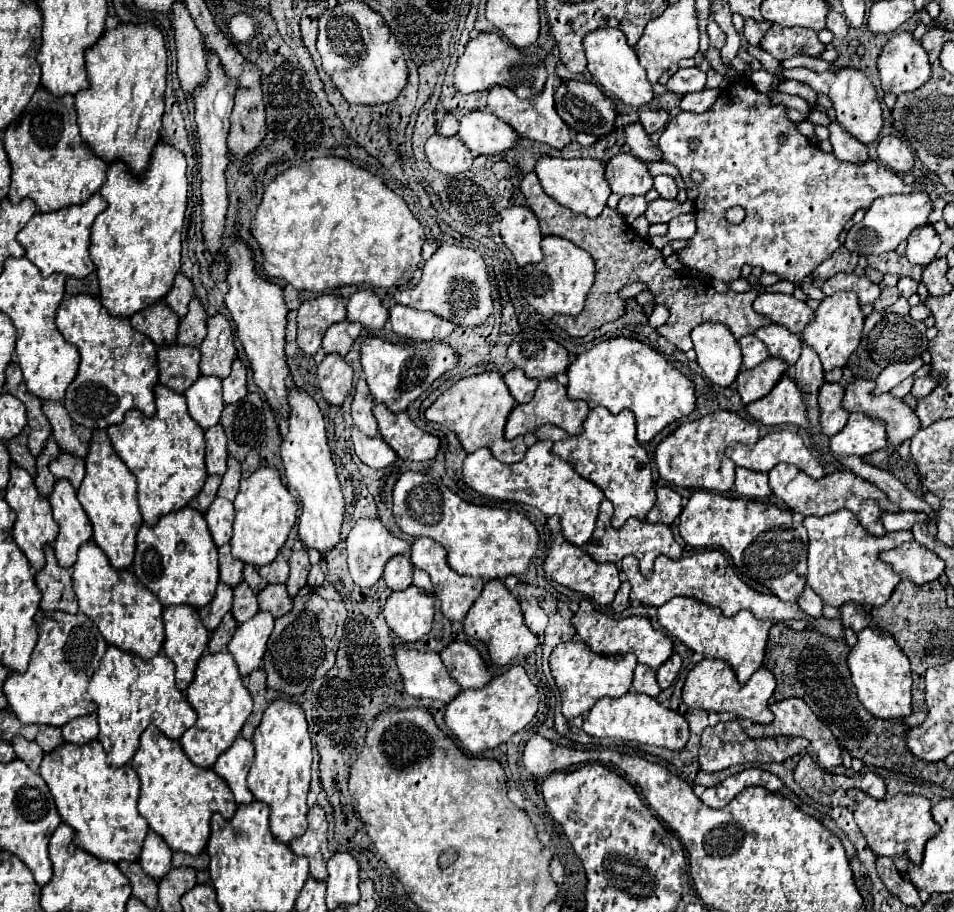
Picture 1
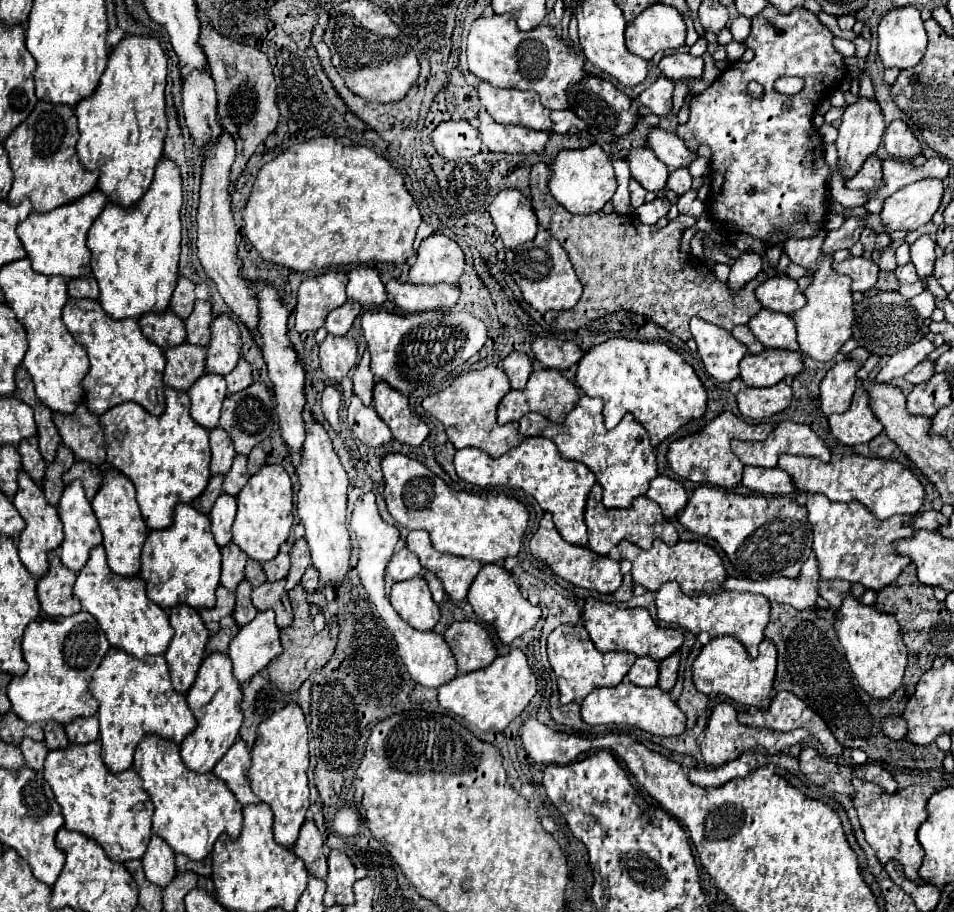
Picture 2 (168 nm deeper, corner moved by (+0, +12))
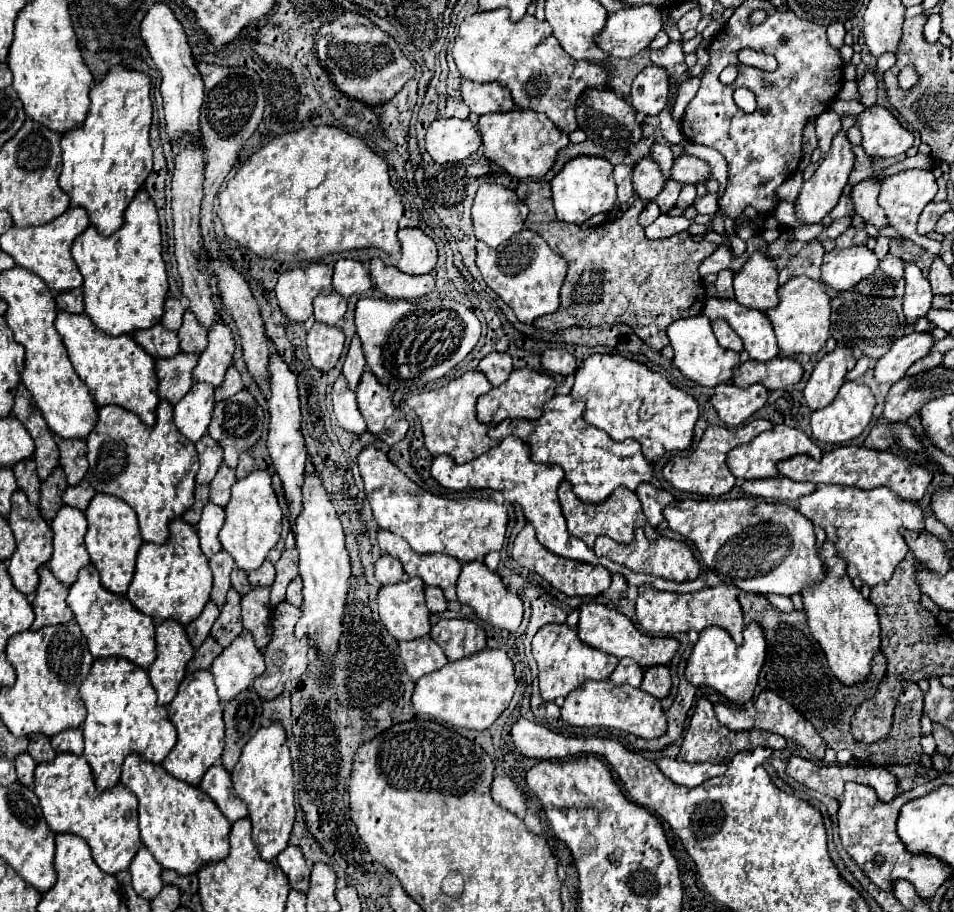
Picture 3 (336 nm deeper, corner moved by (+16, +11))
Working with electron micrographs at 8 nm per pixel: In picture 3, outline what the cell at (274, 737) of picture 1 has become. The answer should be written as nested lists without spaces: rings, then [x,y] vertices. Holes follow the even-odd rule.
[[[280,721],[260,727],[256,735],[242,747],[242,755],[232,771],[232,785],[236,795],[246,803],[252,821],[254,843],[266,861],[274,861],[280,851],[288,847],[294,825],[294,787],[292,787],[292,759],[286,745],[286,731]]]

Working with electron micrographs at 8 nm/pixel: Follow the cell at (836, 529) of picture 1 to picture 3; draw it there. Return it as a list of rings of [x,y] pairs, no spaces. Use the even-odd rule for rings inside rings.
[[[818,485],[812,495],[804,495],[798,501],[798,511],[826,531],[826,537],[834,543],[838,557],[848,563],[847,575],[851,579],[862,579],[868,587],[888,581],[896,565],[906,557],[908,545],[898,529],[924,529],[924,515],[918,503],[904,501],[886,487],[864,491],[858,487]]]

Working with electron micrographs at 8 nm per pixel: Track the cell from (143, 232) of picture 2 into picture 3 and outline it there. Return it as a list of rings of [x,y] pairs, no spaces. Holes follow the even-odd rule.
[[[140,189],[132,203],[124,213],[124,225],[112,235],[100,235],[96,227],[88,227],[80,233],[72,245],[72,257],[84,277],[84,307],[92,319],[92,323],[108,335],[132,335],[138,329],[148,329],[156,325],[162,317],[162,303],[168,293],[168,277],[162,259],[162,245],[160,245],[160,223],[158,223],[158,209],[146,189]]]

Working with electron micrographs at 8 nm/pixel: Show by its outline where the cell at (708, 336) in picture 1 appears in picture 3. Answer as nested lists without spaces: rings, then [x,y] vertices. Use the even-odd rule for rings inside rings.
[[[706,315],[698,317],[688,317],[688,319],[678,319],[668,327],[668,337],[670,345],[674,347],[674,365],[692,381],[706,385],[706,387],[716,387],[720,383],[728,383],[732,377],[732,369],[738,367],[740,357],[736,351],[728,351],[718,345],[714,333],[712,333],[712,323]]]

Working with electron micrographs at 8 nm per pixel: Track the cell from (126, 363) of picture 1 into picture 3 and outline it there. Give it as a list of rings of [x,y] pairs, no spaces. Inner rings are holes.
[[[58,311],[54,325],[68,349],[76,373],[88,385],[94,403],[98,403],[98,407],[120,405],[136,413],[148,427],[152,427],[156,423],[154,411],[158,405],[154,359],[132,339],[132,335],[106,335],[94,327],[86,313],[68,315],[68,311]]]

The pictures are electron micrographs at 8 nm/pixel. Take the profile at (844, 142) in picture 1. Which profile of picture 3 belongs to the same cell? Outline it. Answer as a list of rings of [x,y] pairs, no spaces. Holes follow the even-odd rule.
[[[868,177],[852,187],[850,199],[854,203],[854,211],[868,223],[876,227],[886,225],[886,217],[882,207],[878,205],[878,193],[880,193],[880,179]]]

